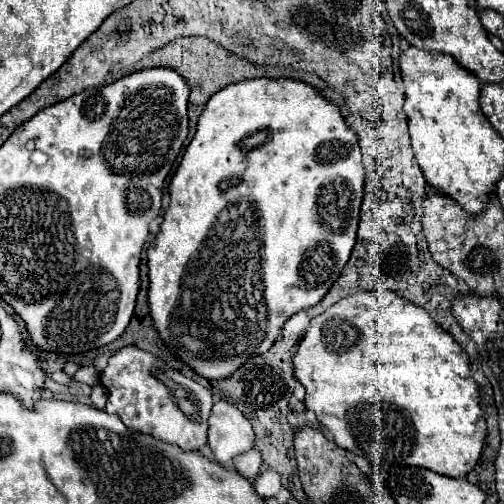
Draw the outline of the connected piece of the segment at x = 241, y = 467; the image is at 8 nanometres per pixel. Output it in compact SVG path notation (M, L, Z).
M256 450L242 454L234 460L234 468L248 480L252 480L252 474L260 474L260 454Z

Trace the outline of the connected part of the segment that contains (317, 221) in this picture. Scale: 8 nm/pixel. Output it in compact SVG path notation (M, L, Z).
M254 78L230 84L210 98L204 112L198 118L198 130L184 152L184 158L168 186L168 192L170 192L170 206L164 212L164 222L160 224L160 232L156 234L152 246L146 250L148 280L150 280L148 286L150 318L160 338L164 340L166 348L170 348L172 338L172 354L178 356L178 360L188 364L198 376L206 380L220 380L228 378L228 374L234 374L236 368L240 368L248 358L252 358L252 354L268 352L272 348L272 342L276 342L284 322L296 312L316 306L322 300L322 296L330 290L330 286L336 282L356 242L358 212L364 196L364 166L356 134L346 126L338 108L326 102L312 86L284 78L280 80Z

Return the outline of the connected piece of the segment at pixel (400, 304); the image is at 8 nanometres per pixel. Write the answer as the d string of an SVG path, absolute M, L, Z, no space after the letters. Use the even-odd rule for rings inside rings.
M390 290L356 292L348 298L342 298L334 306L330 306L324 314L312 318L308 330L304 332L304 336L298 344L296 354L294 354L294 376L306 388L306 398L304 398L306 410L312 410L316 414L318 422L332 434L334 442L340 444L344 450L364 456L370 462L378 462L378 464L394 462L400 466L420 466L420 468L428 468L432 472L456 478L456 476L466 476L476 466L476 462L482 454L482 446L484 446L484 438L486 438L486 422L484 422L484 416L480 410L478 386L470 374L468 354L420 306L400 298L396 292L390 292Z

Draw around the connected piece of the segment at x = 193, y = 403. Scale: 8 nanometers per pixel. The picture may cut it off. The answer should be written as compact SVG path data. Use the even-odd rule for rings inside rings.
M124 346L110 356L106 370L100 374L100 382L108 390L106 412L120 416L128 430L150 434L182 450L200 450L206 444L212 394L208 388L163 362L136 346Z

